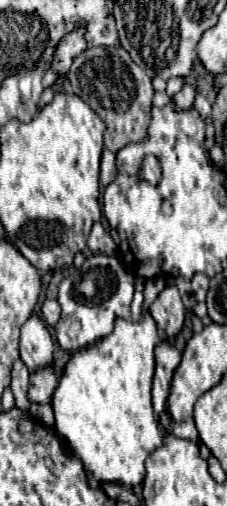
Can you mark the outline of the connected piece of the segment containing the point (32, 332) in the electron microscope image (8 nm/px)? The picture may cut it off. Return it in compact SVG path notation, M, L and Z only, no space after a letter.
M29 317L29 321L21 327L19 353L31 373L53 363L53 339L47 325L39 317Z

